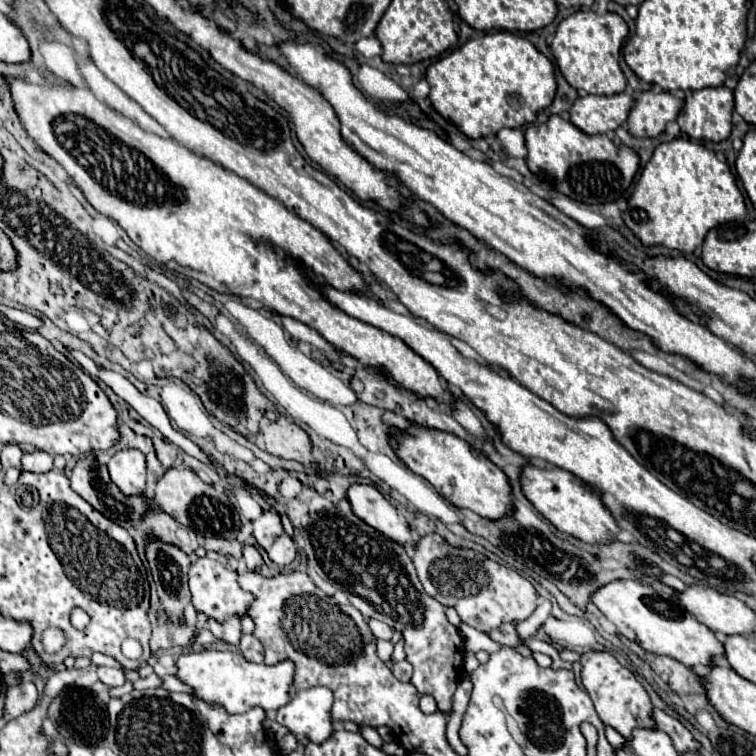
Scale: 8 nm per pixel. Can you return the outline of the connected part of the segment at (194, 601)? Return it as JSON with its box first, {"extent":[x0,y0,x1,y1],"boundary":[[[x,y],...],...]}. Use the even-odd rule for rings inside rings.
{"extent":[190,556,254,624],"boundary":[[[206,556],[198,558],[190,568],[190,604],[194,612],[202,612],[206,618],[218,620],[220,624],[226,622],[226,618],[244,618],[248,614],[250,604],[254,602],[254,596],[250,592],[244,592],[238,584],[238,574],[234,570],[228,570],[224,564],[210,560]]]}

